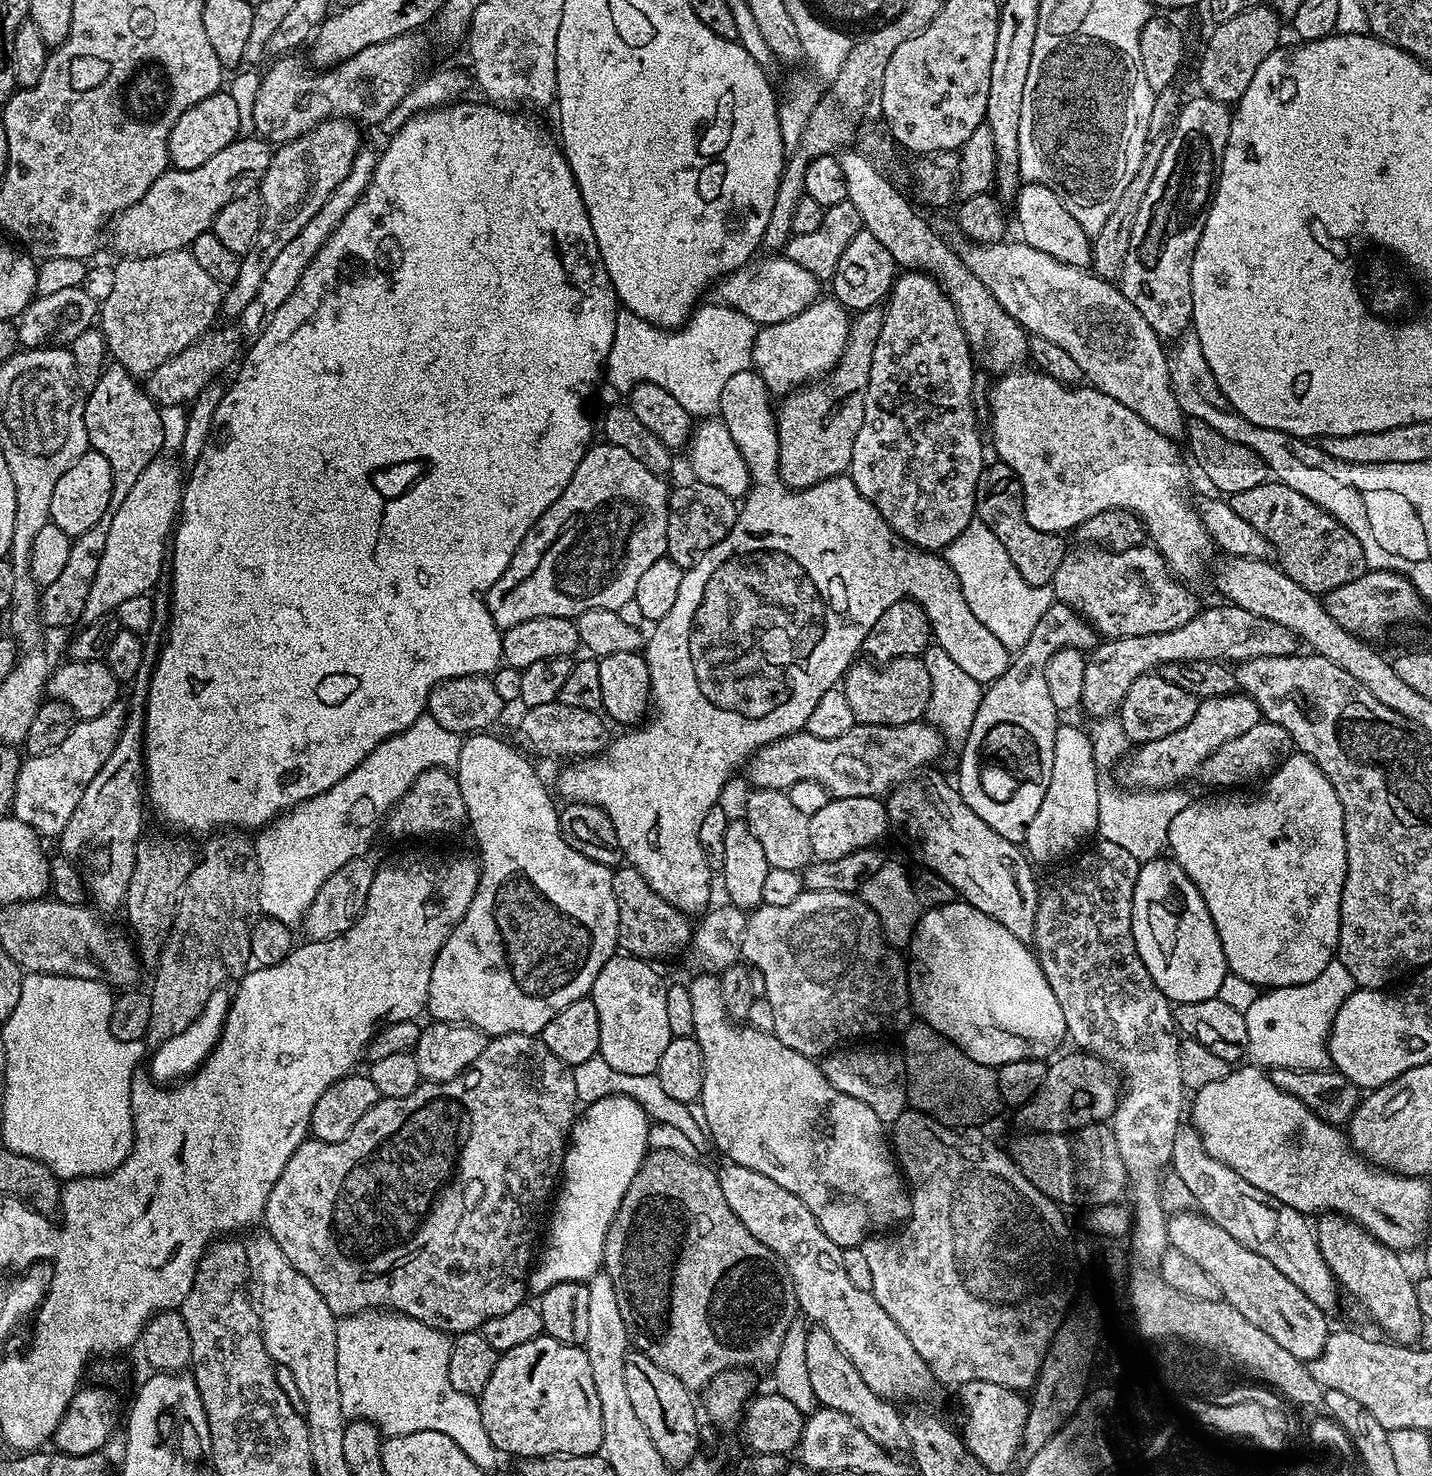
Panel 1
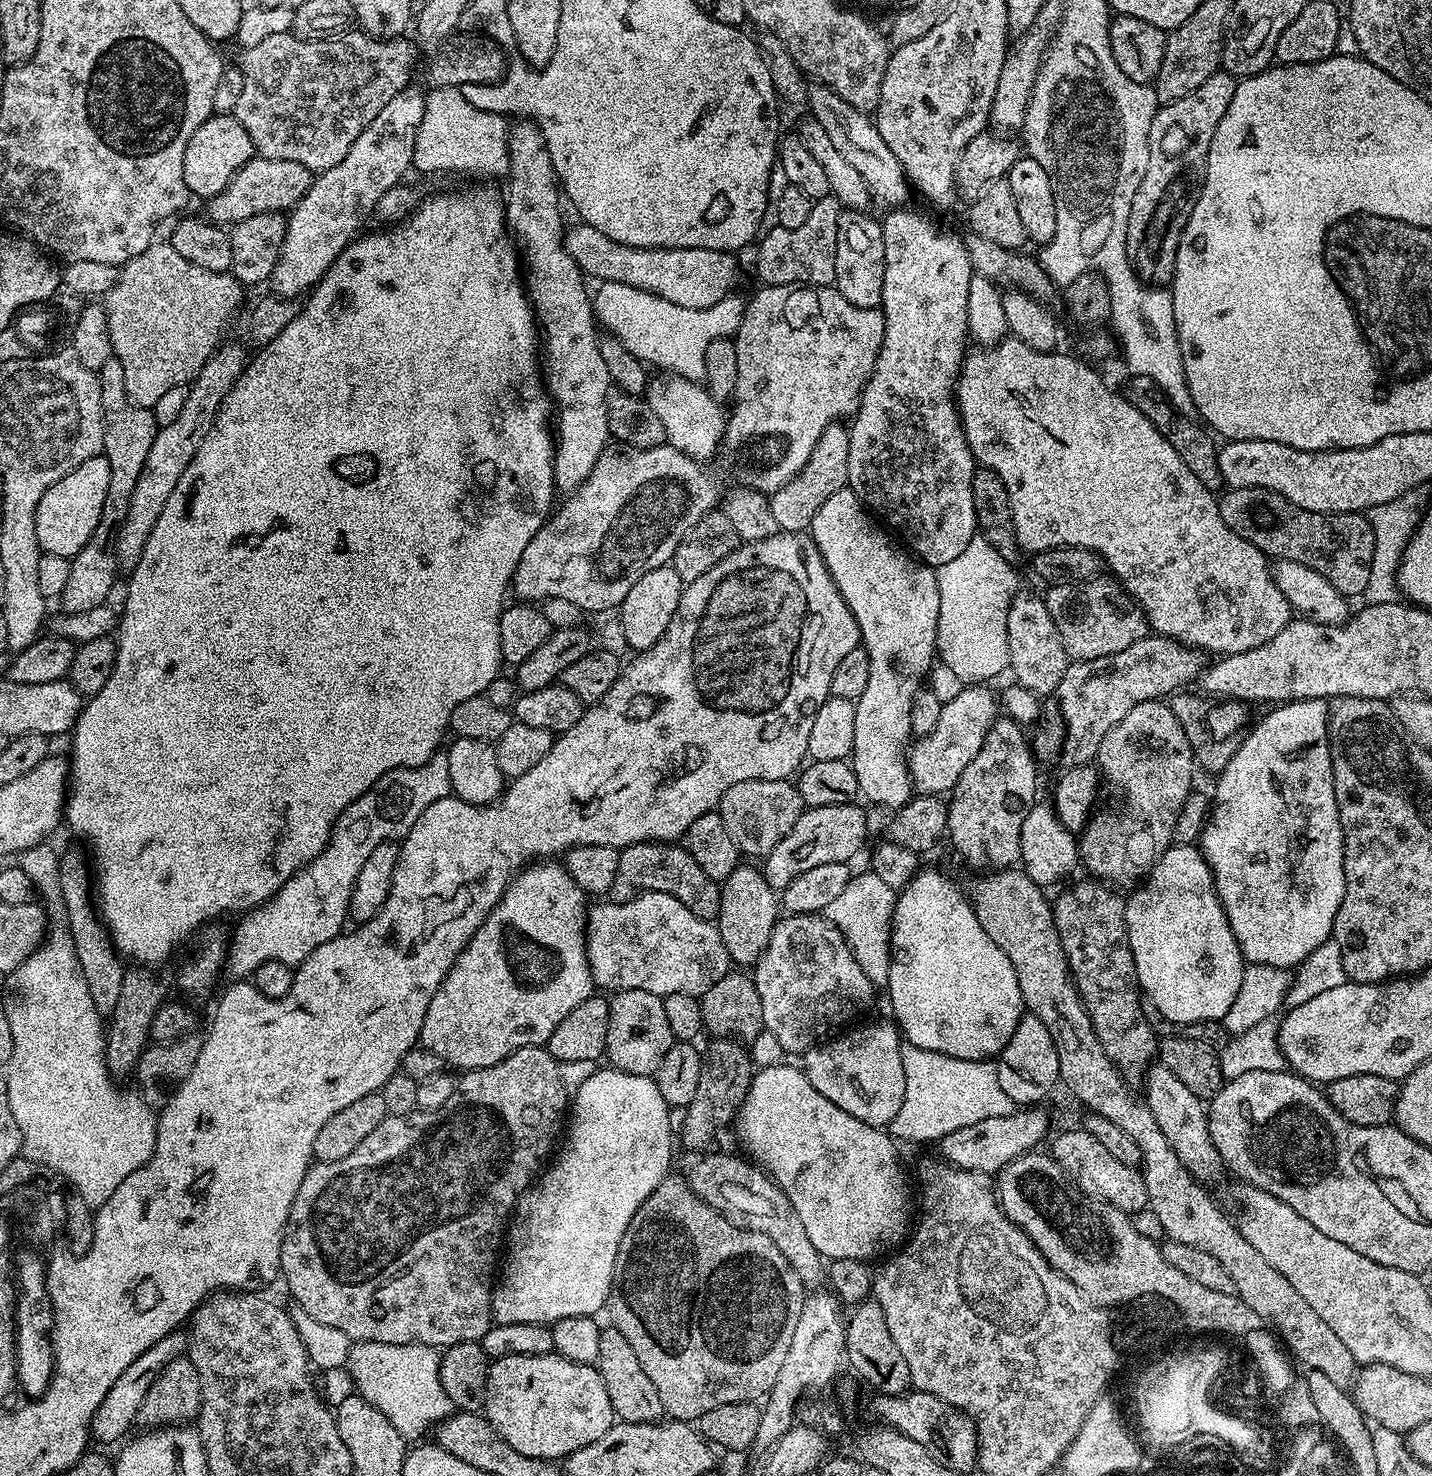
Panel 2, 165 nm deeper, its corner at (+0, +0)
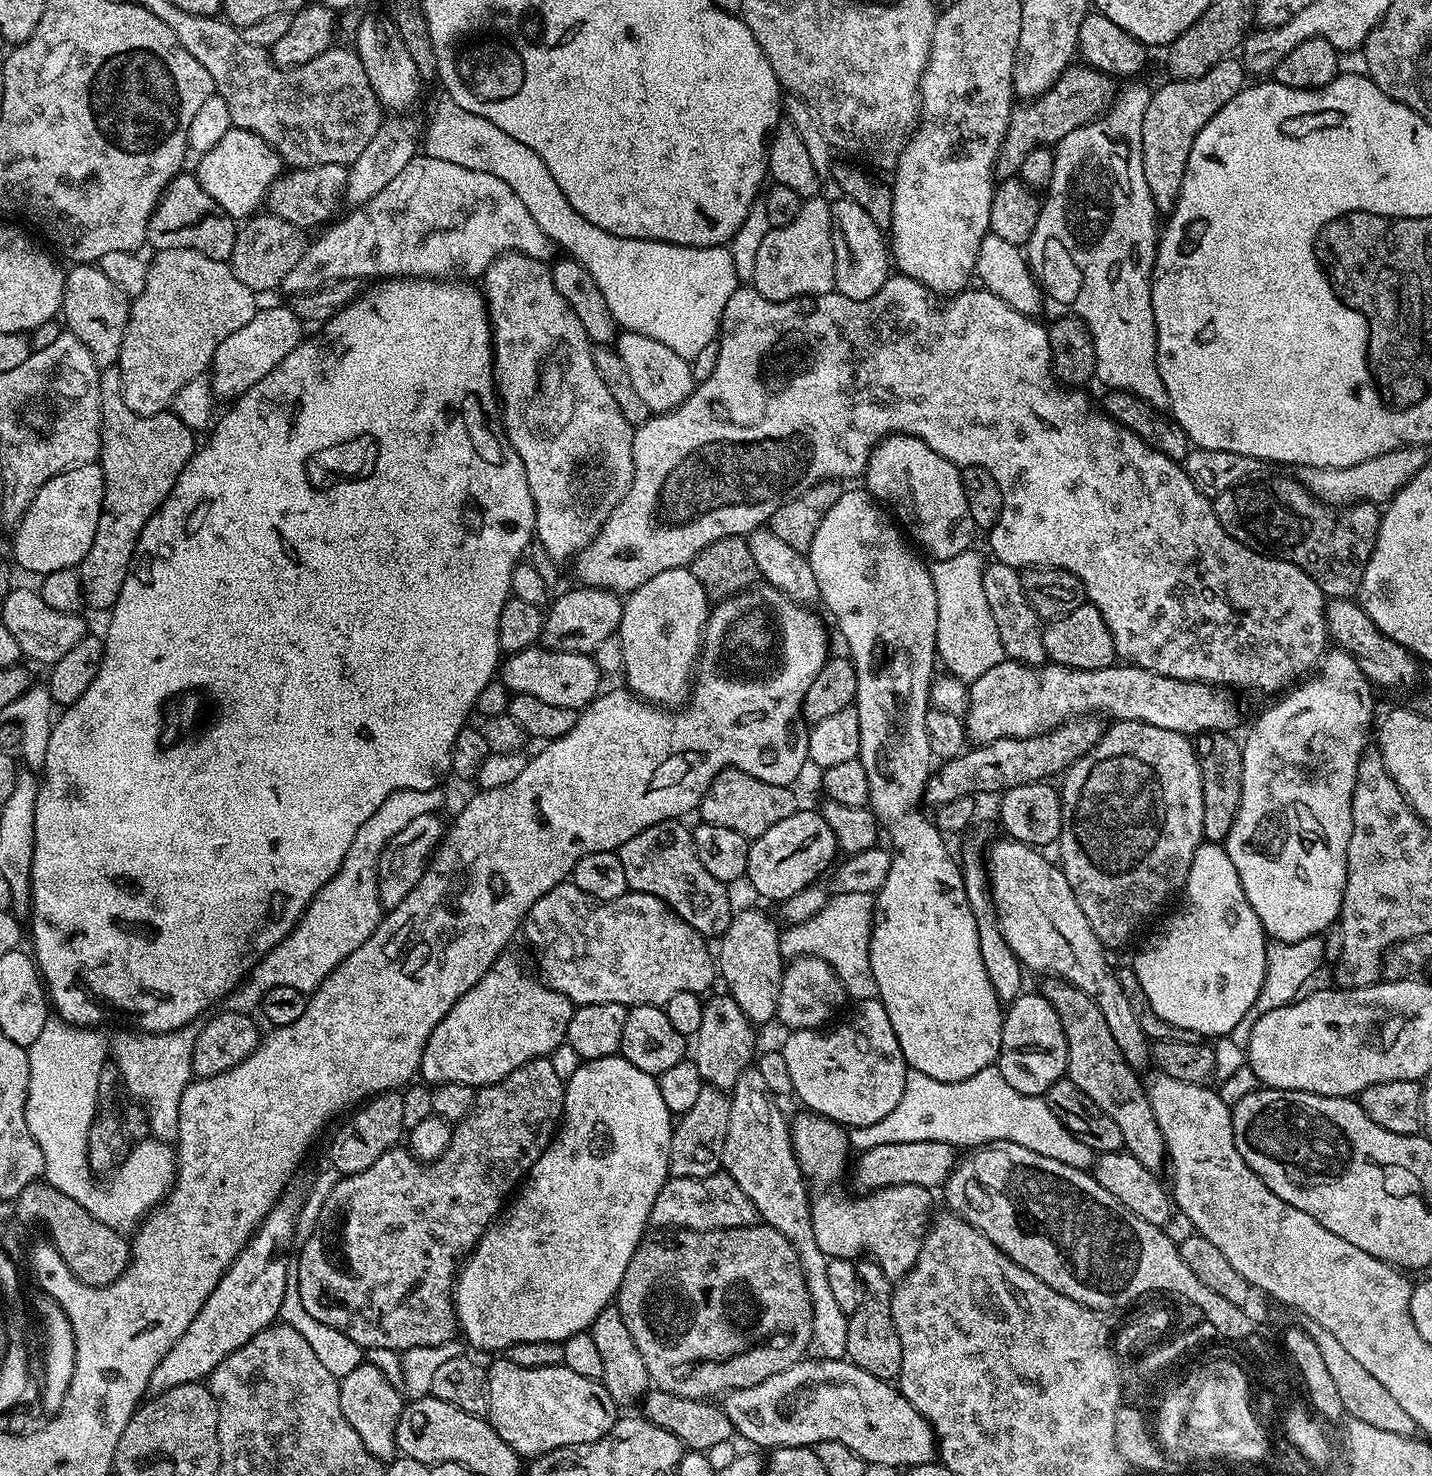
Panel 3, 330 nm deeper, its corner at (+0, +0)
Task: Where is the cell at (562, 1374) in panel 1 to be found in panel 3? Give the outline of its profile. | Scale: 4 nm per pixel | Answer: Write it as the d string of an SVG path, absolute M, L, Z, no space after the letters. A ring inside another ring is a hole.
M503 1358L487 1365L488 1373L488 1415L486 1417L492 1429L506 1442L506 1446L514 1449L522 1458L543 1456L559 1448L575 1448L585 1444L593 1444L602 1438L616 1424L618 1405L612 1401L603 1383L590 1378L582 1378L582 1374L574 1374L574 1370L563 1366L546 1366L545 1368L527 1368L514 1366L514 1362Z

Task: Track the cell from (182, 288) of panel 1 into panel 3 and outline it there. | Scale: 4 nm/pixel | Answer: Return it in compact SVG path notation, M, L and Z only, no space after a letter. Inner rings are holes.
M185 248L155 255L142 294L131 301L118 361L120 393L139 416L165 411L186 382L209 371L220 343L246 326L258 310L257 293L238 282L231 263Z

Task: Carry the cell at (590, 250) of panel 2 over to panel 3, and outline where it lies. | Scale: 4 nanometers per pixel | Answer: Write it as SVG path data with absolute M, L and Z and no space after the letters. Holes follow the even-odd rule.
M423 154L413 156L395 178L390 178L390 182L374 194L374 198L353 207L351 211L349 216L341 215L335 223L325 227L319 233L321 236L309 243L301 260L294 265L294 270L286 274L282 288L289 292L290 297L297 298L304 293L318 291L336 280L358 279L364 282L368 280L367 276L452 278L457 275L455 272L461 272L464 278L480 278L504 252L521 252L545 262L551 261L558 252L550 237L538 227L538 222L530 218L530 210L526 210L518 194L514 194L502 178L494 178L494 174L486 174L482 170L466 170L466 166L442 162L442 158L430 158Z

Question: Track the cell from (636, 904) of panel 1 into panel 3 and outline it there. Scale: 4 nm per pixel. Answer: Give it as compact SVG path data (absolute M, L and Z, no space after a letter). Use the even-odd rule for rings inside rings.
M680 820L658 822L642 830L642 834L634 834L634 838L630 838L630 842L622 845L618 851L631 891L654 894L699 936L719 938L724 935L734 915L732 900L728 897L730 888L714 878L706 866L702 866L698 850L694 850L694 838L689 825L684 825Z

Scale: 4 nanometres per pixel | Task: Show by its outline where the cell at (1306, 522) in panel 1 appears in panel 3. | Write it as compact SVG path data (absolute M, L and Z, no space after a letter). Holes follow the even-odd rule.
M1291 475L1280 476L1272 488L1255 488L1252 482L1227 488L1214 497L1222 530L1247 548L1267 550L1298 566L1320 583L1325 597L1347 600L1360 591L1366 562L1376 545L1381 509L1374 504L1333 506L1311 496Z

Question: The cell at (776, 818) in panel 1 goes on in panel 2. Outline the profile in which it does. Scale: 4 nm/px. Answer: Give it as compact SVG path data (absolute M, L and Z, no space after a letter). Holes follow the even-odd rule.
M791 779L747 780L734 782L734 786L725 790L718 811L736 849L745 857L763 858L778 846L778 842L782 842L782 838L786 838L786 834L790 834L805 807Z

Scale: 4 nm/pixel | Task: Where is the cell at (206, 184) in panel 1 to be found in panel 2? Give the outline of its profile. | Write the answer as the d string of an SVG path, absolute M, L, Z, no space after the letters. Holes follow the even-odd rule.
M253 155L229 178L227 186L207 201L207 219L213 224L231 226L246 218L254 218L254 214L287 213L308 193L313 179L314 172L298 162Z

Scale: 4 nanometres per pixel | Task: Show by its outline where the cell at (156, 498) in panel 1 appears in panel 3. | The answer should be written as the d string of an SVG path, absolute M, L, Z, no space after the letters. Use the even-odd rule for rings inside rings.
M261 307L239 330L234 330L218 346L210 365L210 379L212 391L217 401L225 400L231 402L236 397L246 394L250 386L262 382L290 350L294 350L300 344L302 333L300 333L302 321L291 307L286 308L264 308Z

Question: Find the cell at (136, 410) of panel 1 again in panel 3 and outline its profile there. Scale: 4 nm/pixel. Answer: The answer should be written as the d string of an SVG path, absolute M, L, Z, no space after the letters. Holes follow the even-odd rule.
M113 366L100 373L100 455L98 463L104 475L104 501L98 518L98 530L94 530L94 542L86 558L78 565L85 605L90 609L110 610L118 602L122 582L126 582L128 567L136 549L136 543L146 522L162 506L162 502L174 490L186 462L198 447L193 429L176 417L175 412L165 410L153 416L139 416L126 406L120 393L120 369Z

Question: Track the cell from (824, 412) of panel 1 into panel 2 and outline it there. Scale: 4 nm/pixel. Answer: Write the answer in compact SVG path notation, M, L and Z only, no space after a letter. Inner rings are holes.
M843 423L828 424L826 430L810 450L810 458L806 458L806 464L786 486L768 496L770 514L774 514L774 522L780 532L803 532L811 529L814 514L822 510L822 502L830 498L830 494L838 494L848 483L848 471L850 470L850 438L849 429L843 428Z

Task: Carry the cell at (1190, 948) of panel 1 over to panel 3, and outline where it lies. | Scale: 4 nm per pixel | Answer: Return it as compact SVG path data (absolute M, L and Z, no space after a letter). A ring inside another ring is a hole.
M1201 842L1198 850L1194 850L1194 858L1190 862L1190 870L1184 880L1182 895L1184 895L1184 905L1180 908L1180 916L1176 916L1172 920L1172 932L1154 933L1145 942L1144 949L1130 961L1130 967L1137 974L1138 982L1141 984L1141 993L1148 999L1154 1015L1158 1018L1174 1027L1180 1027L1182 1030L1194 1030L1202 1038L1227 1037L1229 1032L1234 1030L1234 1026L1237 1026L1238 1022L1241 1022L1248 1012L1253 1011L1255 1000L1259 996L1259 991L1262 990L1263 979L1266 978L1267 946L1269 941L1266 939L1262 922L1258 922L1258 914L1254 914L1254 910L1246 898L1246 892L1242 890L1242 884L1238 882L1238 870L1234 870L1234 862L1230 862L1230 854L1226 851L1223 844Z

